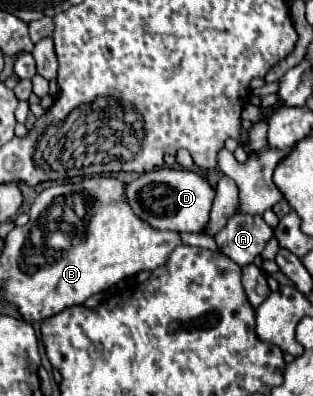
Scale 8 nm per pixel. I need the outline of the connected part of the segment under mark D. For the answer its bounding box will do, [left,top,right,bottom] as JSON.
[126,167,214,233]

